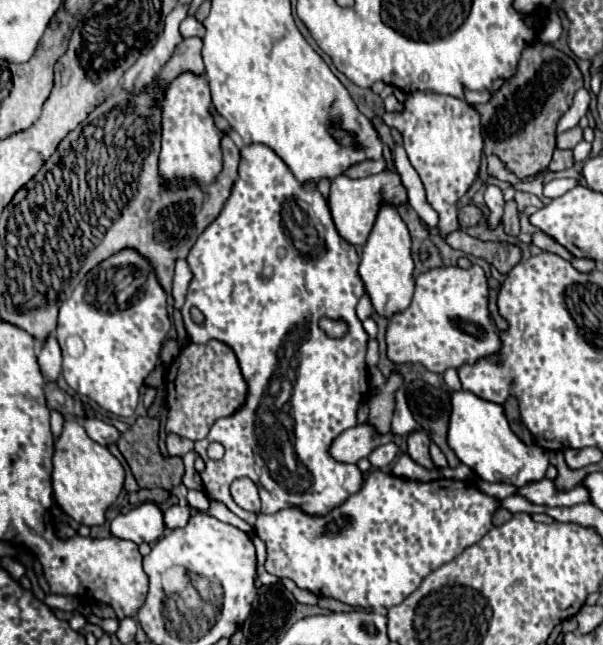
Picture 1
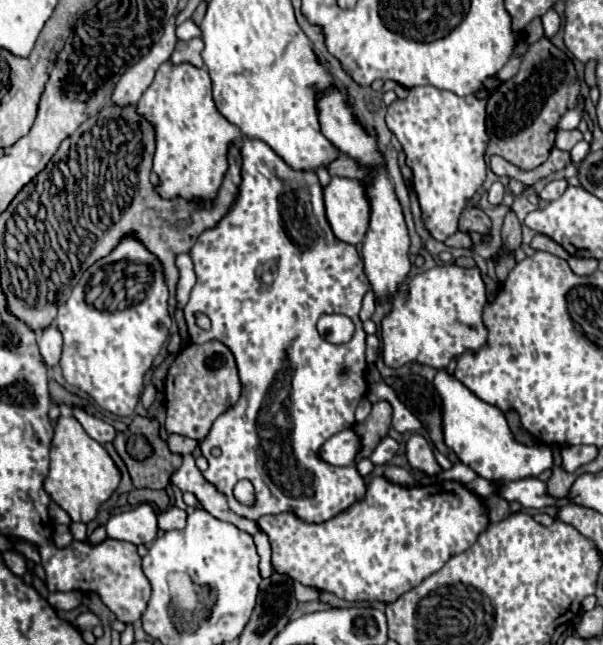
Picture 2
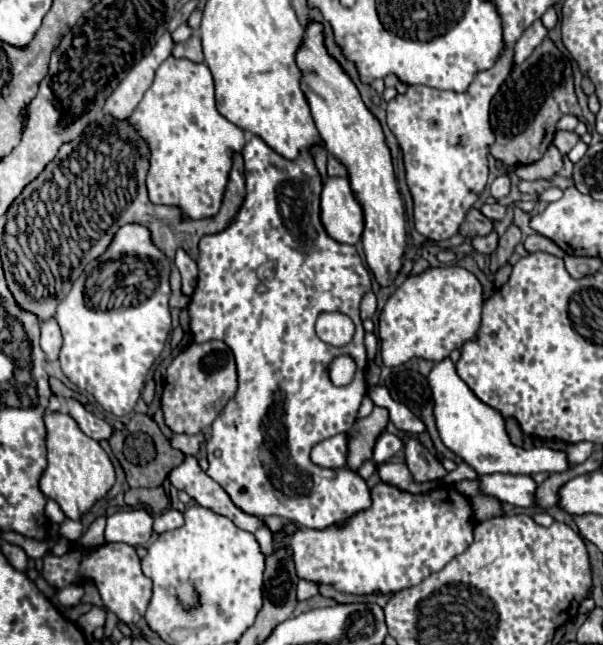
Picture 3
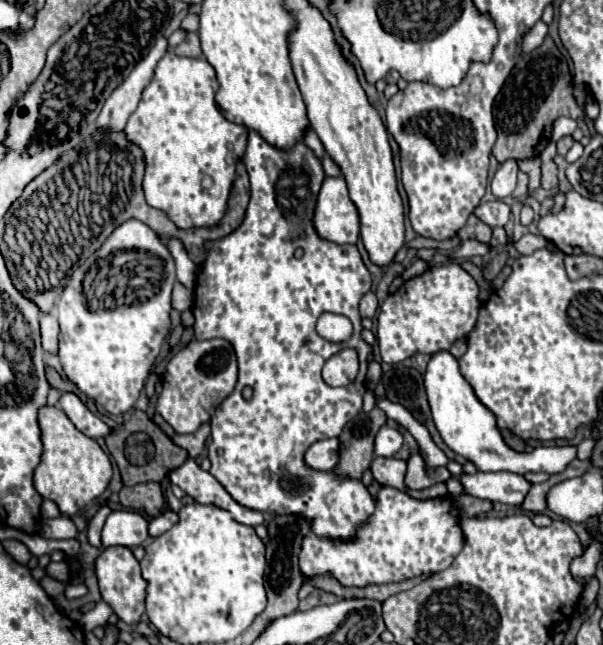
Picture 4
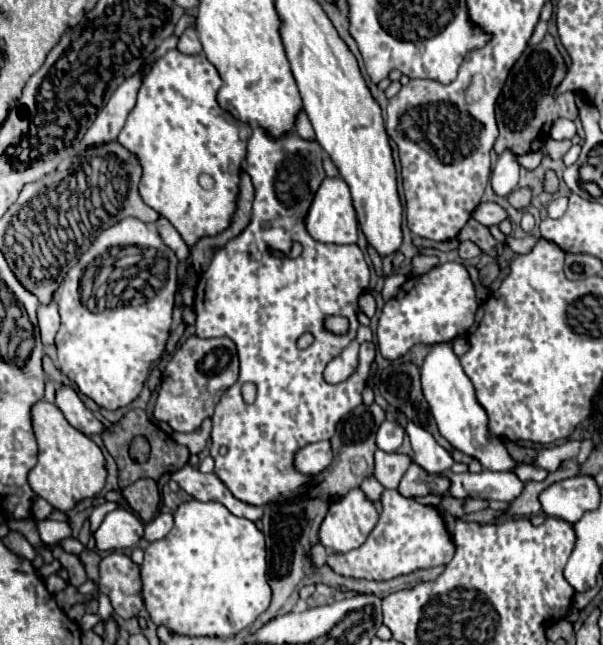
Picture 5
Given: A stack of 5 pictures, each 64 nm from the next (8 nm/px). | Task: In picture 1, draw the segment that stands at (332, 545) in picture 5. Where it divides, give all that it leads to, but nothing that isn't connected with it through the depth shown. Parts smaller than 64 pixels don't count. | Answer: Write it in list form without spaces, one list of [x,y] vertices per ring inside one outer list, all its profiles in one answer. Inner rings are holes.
[[[248,144],[240,150],[240,174],[238,174],[238,180],[232,188],[232,194],[228,198],[228,202],[224,204],[220,216],[198,236],[196,244],[192,246],[190,254],[188,254],[188,264],[190,264],[190,270],[194,274],[192,282],[190,282],[190,288],[188,288],[188,296],[186,296],[186,304],[182,306],[182,316],[184,316],[184,326],[186,326],[186,332],[190,336],[192,342],[196,344],[206,344],[210,338],[214,340],[220,340],[224,344],[228,344],[236,358],[238,358],[238,364],[240,364],[240,370],[242,370],[242,376],[248,384],[248,394],[246,394],[246,400],[242,404],[242,408],[238,408],[234,414],[226,416],[226,418],[220,418],[214,422],[214,426],[210,428],[210,434],[196,442],[194,450],[204,458],[206,462],[206,470],[200,474],[202,482],[204,482],[204,488],[206,492],[210,494],[212,500],[220,500],[224,502],[236,516],[240,516],[242,520],[246,520],[250,526],[254,526],[254,520],[256,520],[256,514],[254,512],[246,512],[244,508],[240,508],[232,496],[230,496],[230,484],[236,480],[236,478],[242,478],[242,476],[248,476],[256,486],[258,486],[258,492],[260,492],[260,500],[262,500],[262,514],[274,514],[282,508],[288,508],[288,506],[298,506],[304,514],[310,514],[310,516],[326,516],[328,512],[332,512],[334,508],[338,508],[340,504],[344,504],[352,494],[360,492],[362,484],[364,484],[364,478],[362,478],[362,472],[358,470],[356,464],[338,464],[336,460],[332,460],[328,456],[328,448],[332,444],[332,440],[344,432],[346,428],[352,428],[356,426],[356,410],[358,410],[358,404],[362,402],[362,396],[364,396],[364,390],[366,390],[366,384],[368,384],[368,378],[366,378],[366,362],[364,362],[364,356],[366,356],[366,342],[368,342],[368,334],[364,332],[362,328],[362,322],[358,320],[356,316],[356,306],[358,306],[358,300],[362,298],[364,294],[364,282],[358,274],[358,266],[360,266],[360,256],[358,252],[354,250],[352,244],[348,244],[346,240],[342,240],[332,224],[332,218],[330,218],[330,212],[328,212],[328,204],[324,200],[324,196],[318,192],[318,186],[314,182],[300,182],[296,180],[296,176],[290,172],[290,168],[282,162],[282,158],[276,156],[274,150],[270,150],[268,146],[264,144]],[[190,308],[198,308],[206,322],[202,326],[194,324],[192,316],[190,316]],[[322,316],[328,316],[328,318],[342,318],[348,322],[350,330],[346,334],[346,338],[340,338],[340,340],[332,340],[328,338],[320,328],[318,328],[318,320]],[[212,442],[220,442],[224,446],[224,458],[222,460],[210,460],[208,454],[206,454],[206,448],[208,444]]]

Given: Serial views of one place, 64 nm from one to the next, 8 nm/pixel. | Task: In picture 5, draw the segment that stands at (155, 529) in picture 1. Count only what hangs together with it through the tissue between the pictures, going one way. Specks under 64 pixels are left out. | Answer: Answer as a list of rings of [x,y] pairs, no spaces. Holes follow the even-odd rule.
[[[118,508],[104,516],[102,524],[94,532],[96,550],[114,552],[134,546],[144,532],[144,524],[130,510]]]

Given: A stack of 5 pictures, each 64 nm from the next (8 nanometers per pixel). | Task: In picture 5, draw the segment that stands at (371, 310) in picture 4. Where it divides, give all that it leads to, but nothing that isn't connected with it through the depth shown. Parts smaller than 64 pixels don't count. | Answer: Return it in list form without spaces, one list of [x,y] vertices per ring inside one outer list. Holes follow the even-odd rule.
[[[366,292],[366,294],[360,296],[360,310],[362,310],[368,318],[374,316],[374,312],[376,312],[376,302],[374,302],[374,296],[372,296],[370,292]]]

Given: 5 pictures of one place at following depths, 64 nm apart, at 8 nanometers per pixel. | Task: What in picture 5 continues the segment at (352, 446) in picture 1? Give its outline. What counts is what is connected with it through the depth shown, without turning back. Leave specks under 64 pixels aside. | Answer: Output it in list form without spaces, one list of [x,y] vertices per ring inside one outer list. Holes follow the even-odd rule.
[[[314,442],[304,448],[300,448],[294,454],[294,468],[296,472],[304,476],[312,476],[316,472],[322,472],[332,460],[332,450],[328,442]]]

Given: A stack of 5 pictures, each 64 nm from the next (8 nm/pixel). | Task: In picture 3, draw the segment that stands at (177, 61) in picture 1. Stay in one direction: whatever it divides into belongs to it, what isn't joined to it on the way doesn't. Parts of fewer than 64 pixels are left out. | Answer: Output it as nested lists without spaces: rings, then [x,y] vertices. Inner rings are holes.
[[[192,34],[184,44],[176,44],[172,54],[176,58],[188,58],[192,62],[202,62],[204,56],[202,56],[202,46],[200,46],[200,38],[198,34]]]

